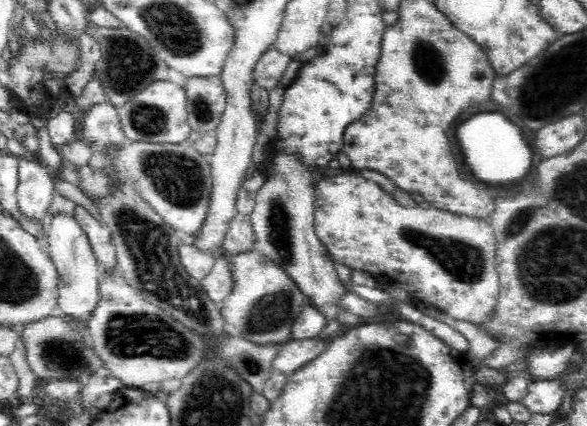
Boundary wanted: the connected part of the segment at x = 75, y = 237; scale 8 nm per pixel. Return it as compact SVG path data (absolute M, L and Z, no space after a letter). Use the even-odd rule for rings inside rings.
M59 212L52 216L47 227L49 255L59 274L59 299L57 312L85 322L97 307L100 295L98 282L101 276L97 256L83 228L74 215Z

